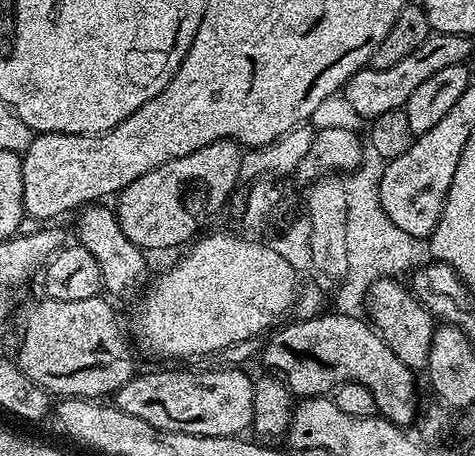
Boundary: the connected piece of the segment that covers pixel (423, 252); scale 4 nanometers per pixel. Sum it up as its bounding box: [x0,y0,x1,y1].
[333,149,427,319]

